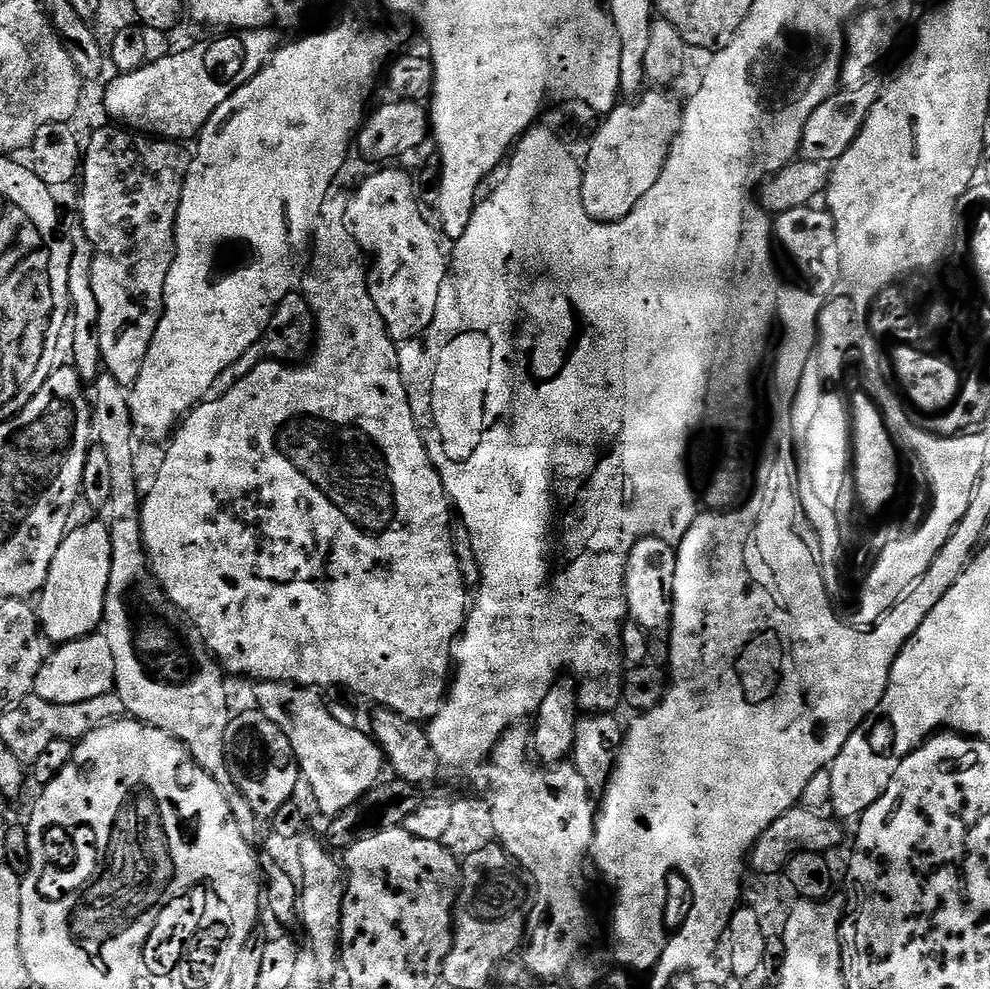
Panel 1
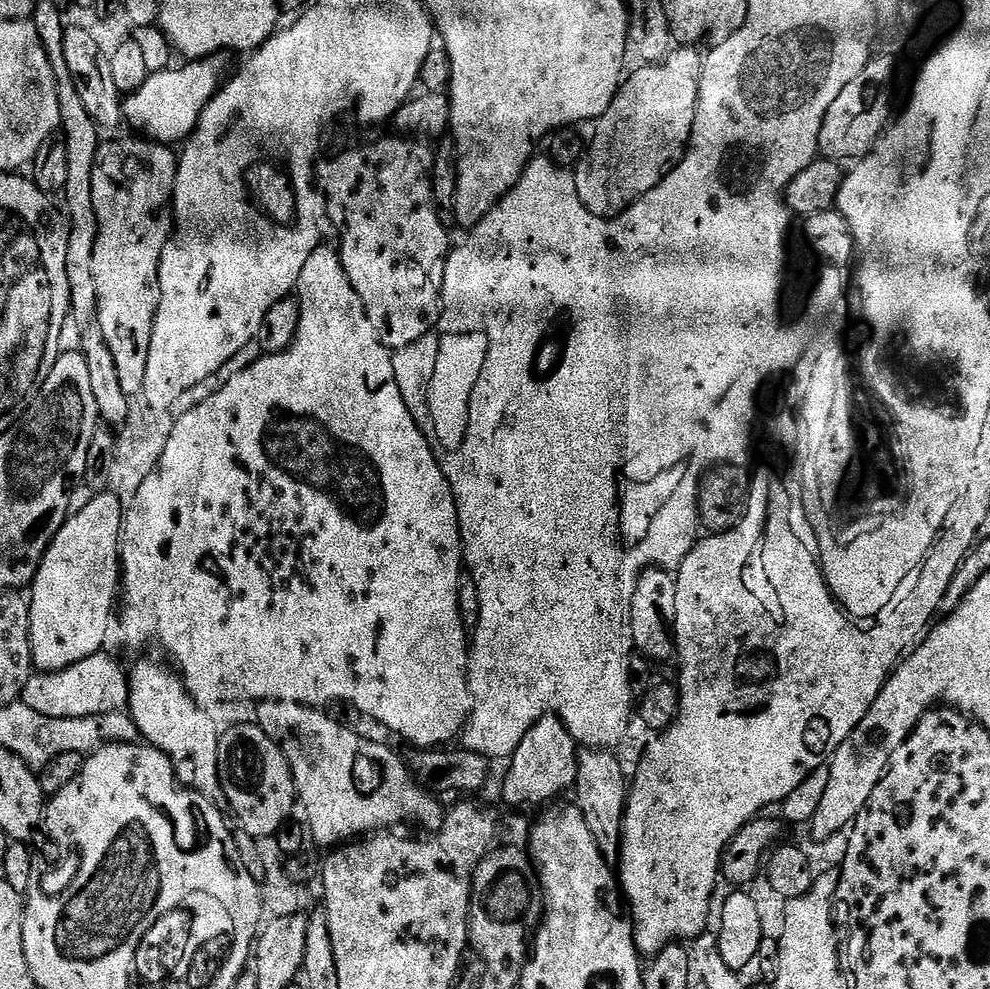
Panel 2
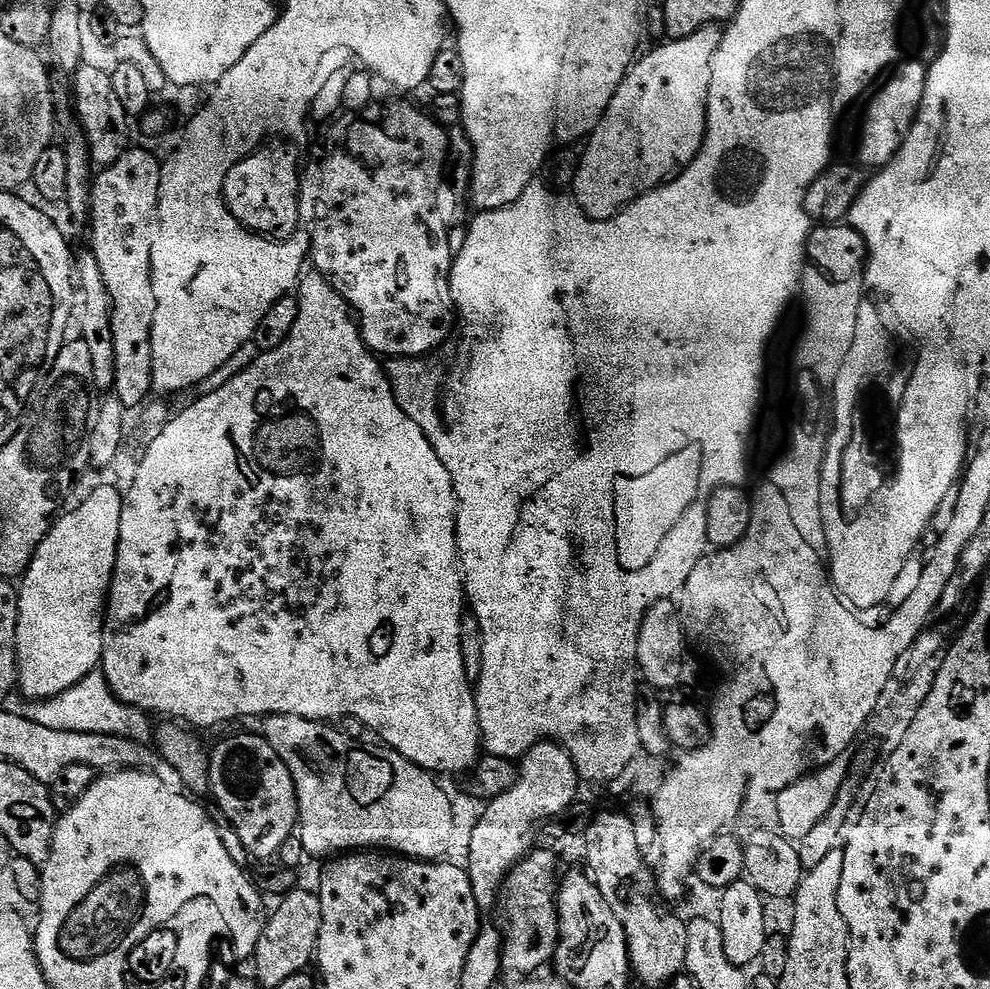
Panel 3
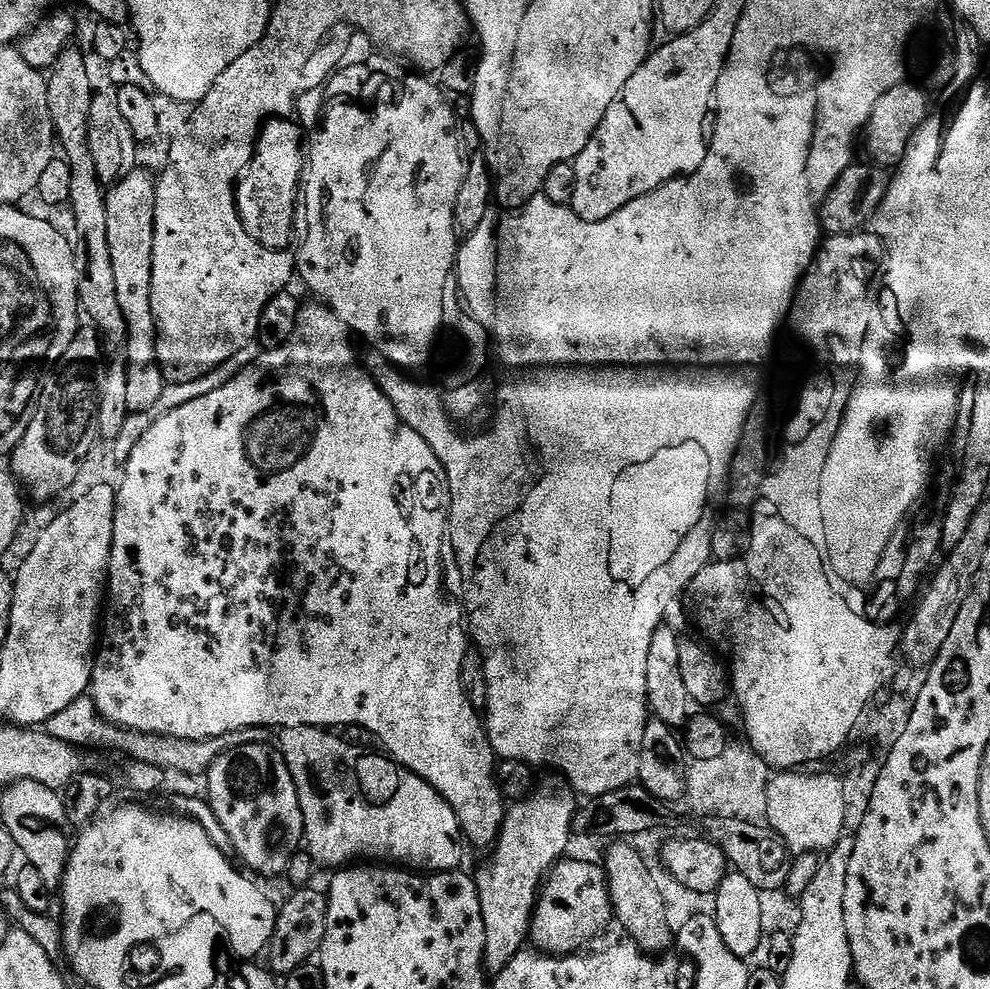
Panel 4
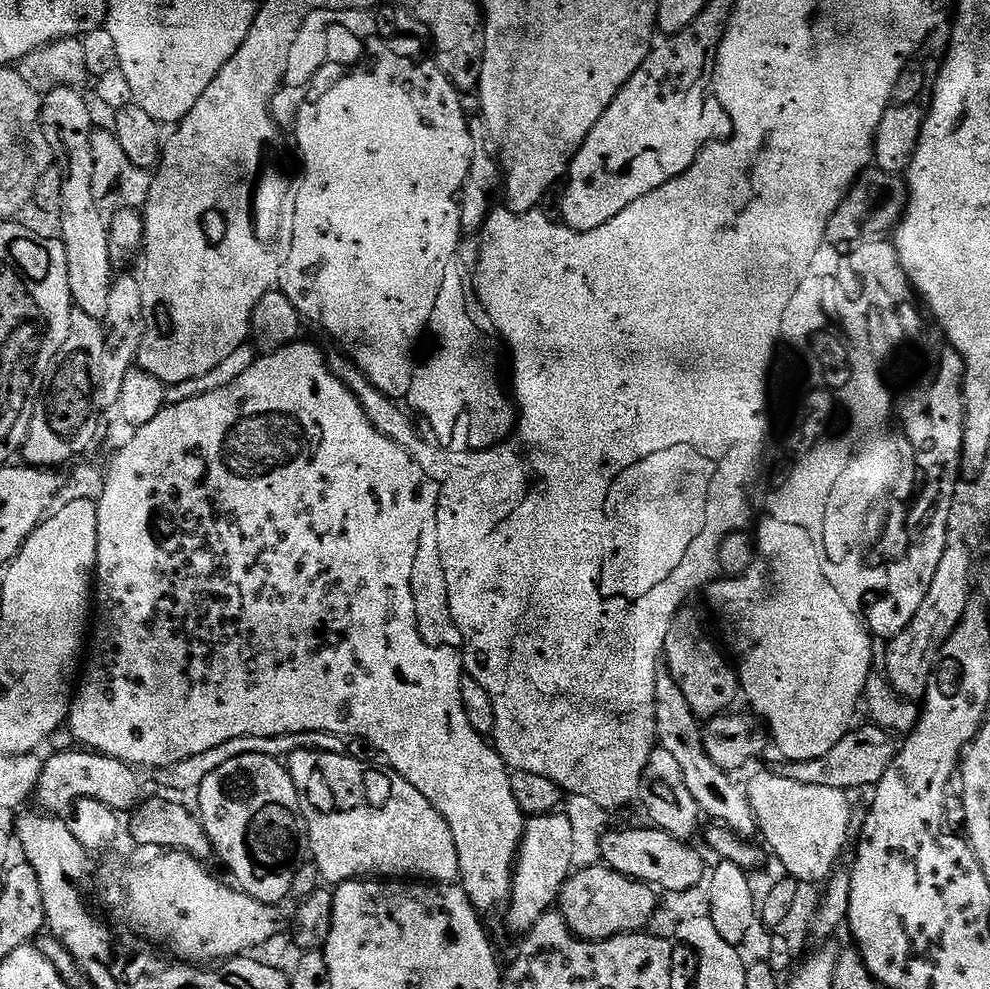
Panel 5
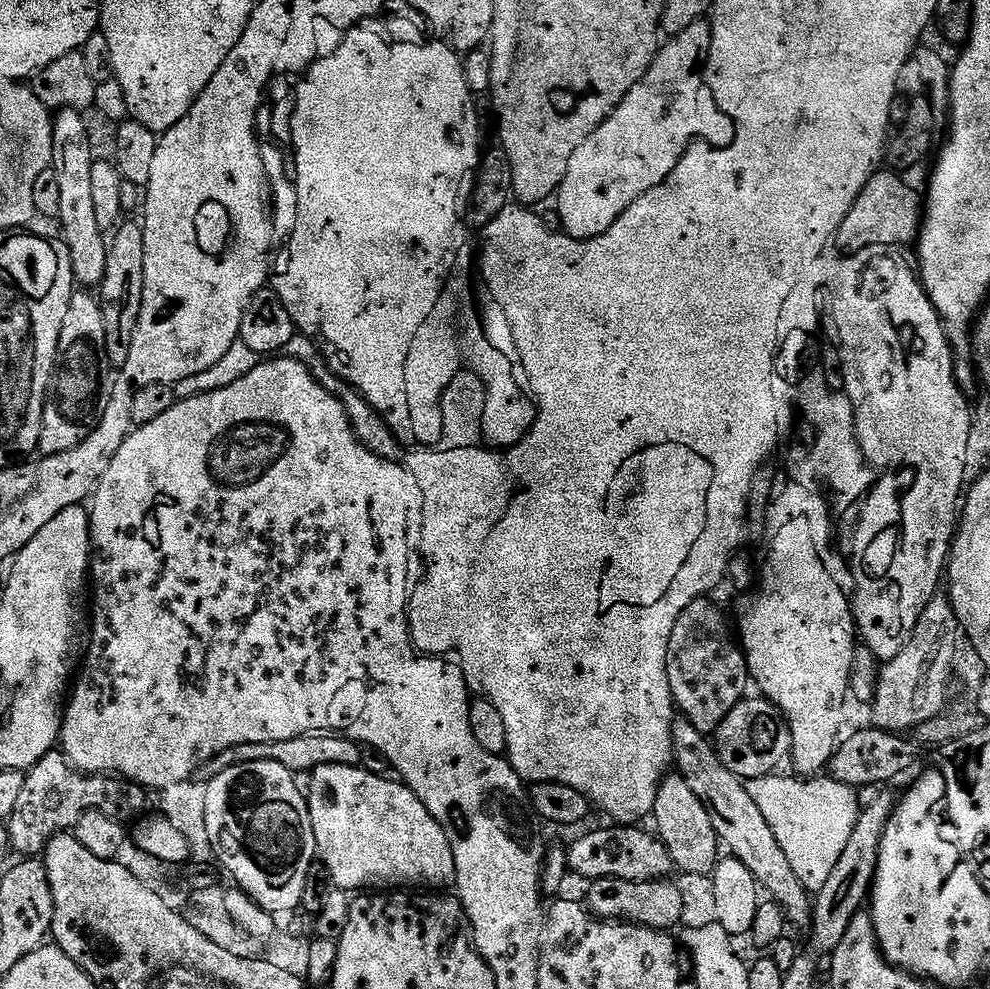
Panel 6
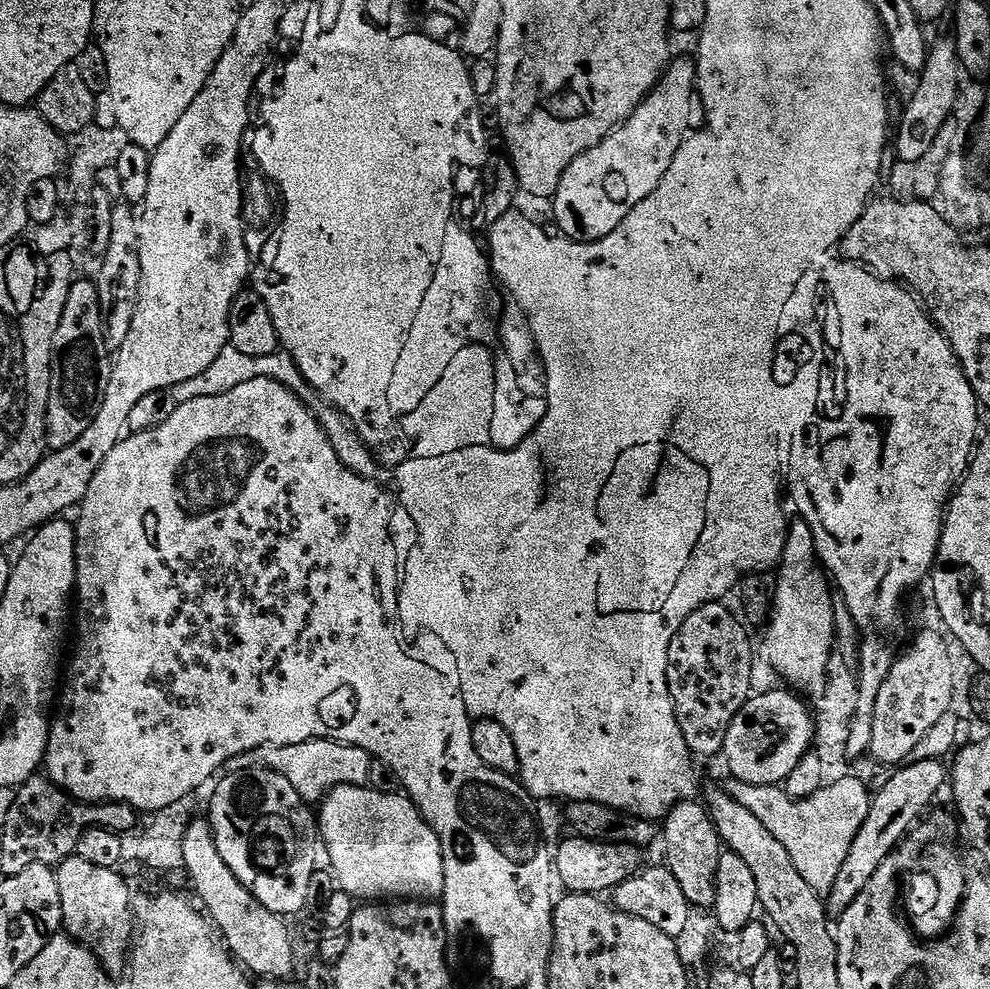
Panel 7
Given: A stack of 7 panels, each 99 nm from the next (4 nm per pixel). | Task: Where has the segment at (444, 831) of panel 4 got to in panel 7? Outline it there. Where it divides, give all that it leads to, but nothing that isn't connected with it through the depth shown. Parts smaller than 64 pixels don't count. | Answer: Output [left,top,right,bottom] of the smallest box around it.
[318,784,446,902]

